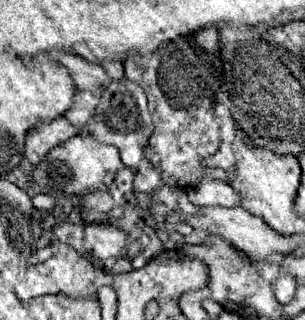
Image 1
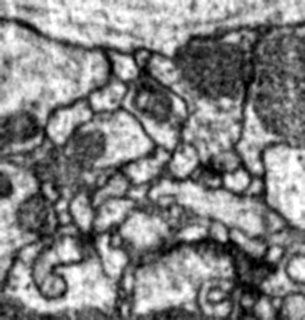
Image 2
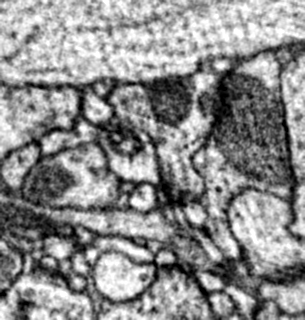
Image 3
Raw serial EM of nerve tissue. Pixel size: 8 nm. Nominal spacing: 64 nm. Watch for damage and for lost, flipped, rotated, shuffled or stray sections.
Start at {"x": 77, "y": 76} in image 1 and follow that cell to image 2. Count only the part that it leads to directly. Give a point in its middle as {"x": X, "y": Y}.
{"x": 124, "y": 67}

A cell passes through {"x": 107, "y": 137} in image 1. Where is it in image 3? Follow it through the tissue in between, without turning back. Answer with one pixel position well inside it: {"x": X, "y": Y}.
{"x": 133, "y": 157}

